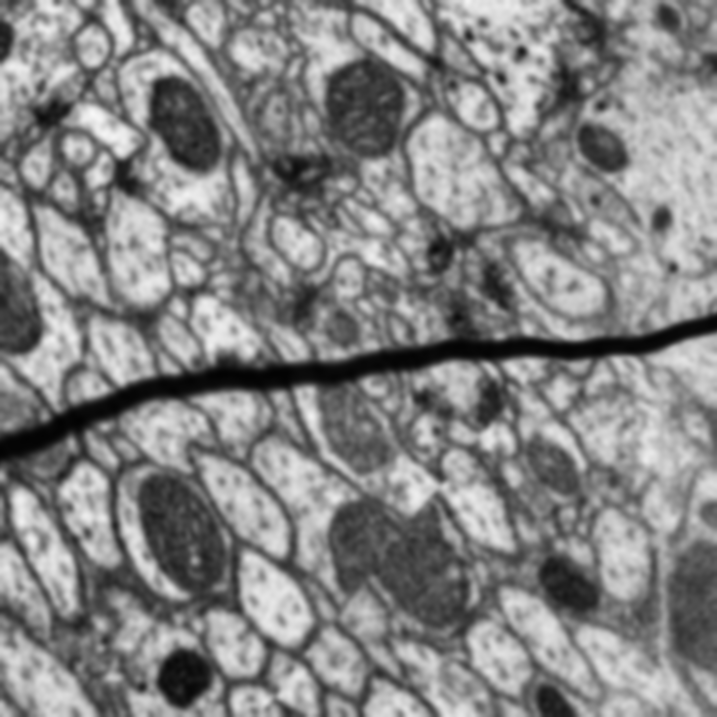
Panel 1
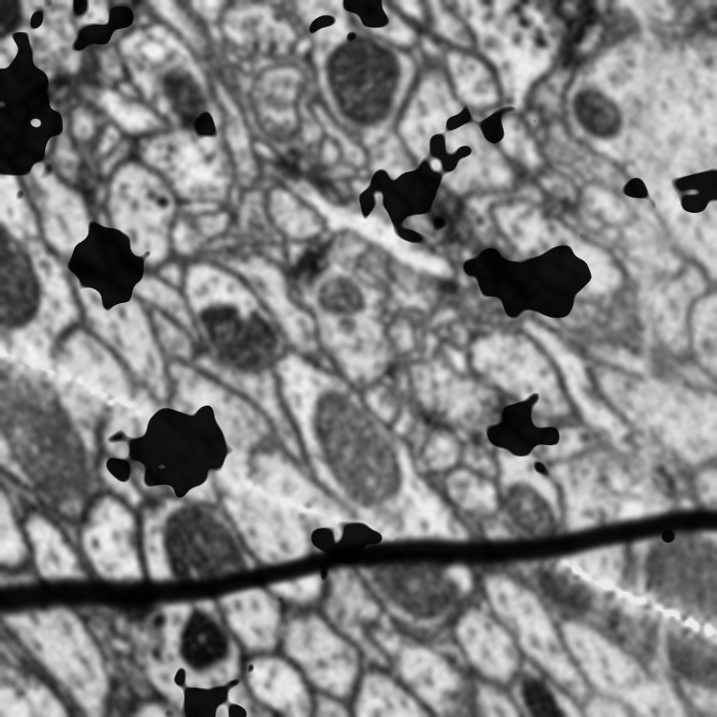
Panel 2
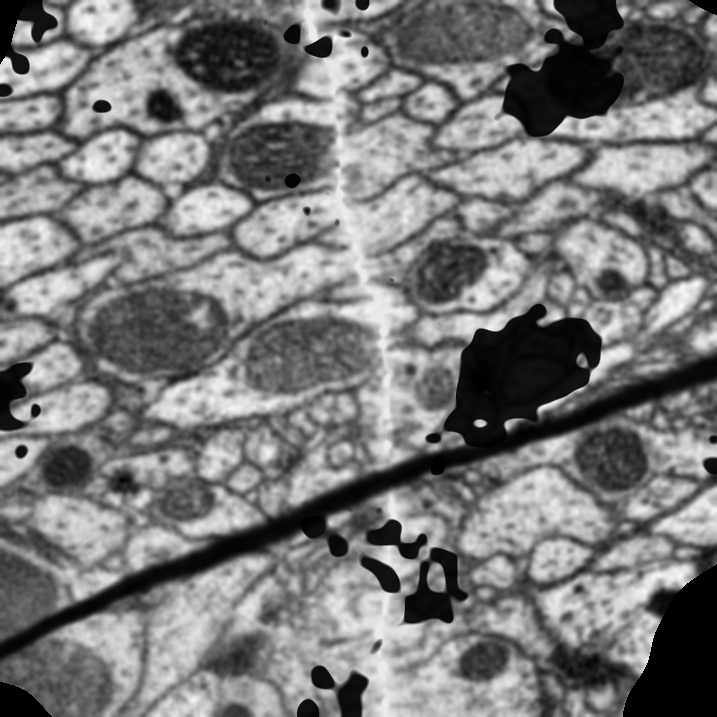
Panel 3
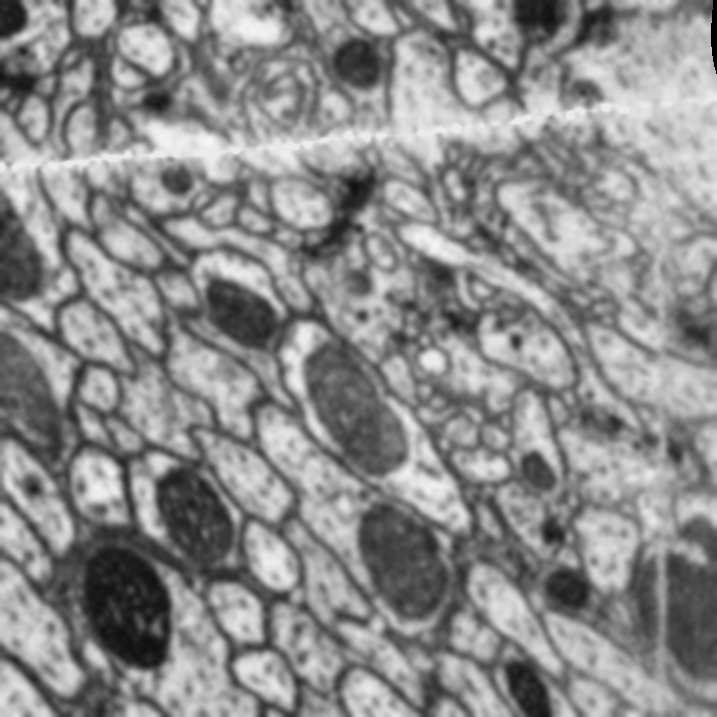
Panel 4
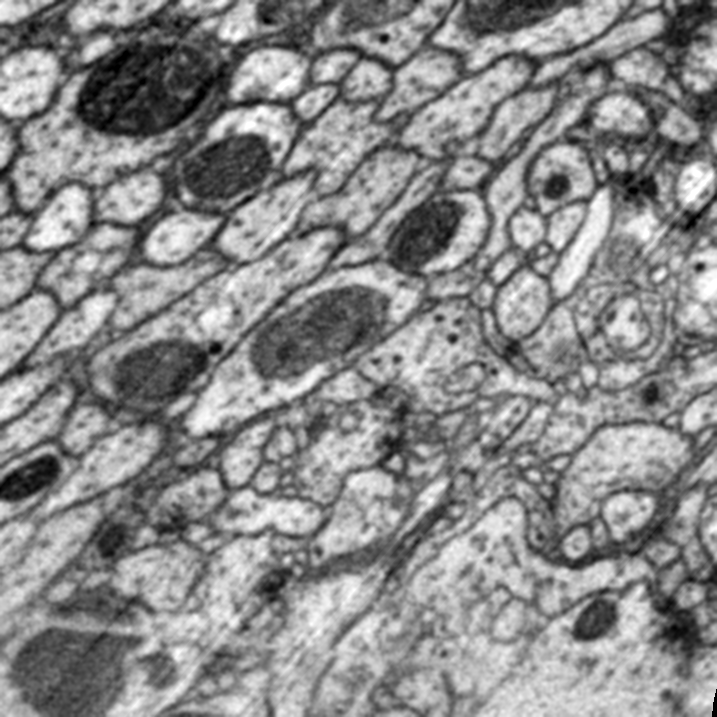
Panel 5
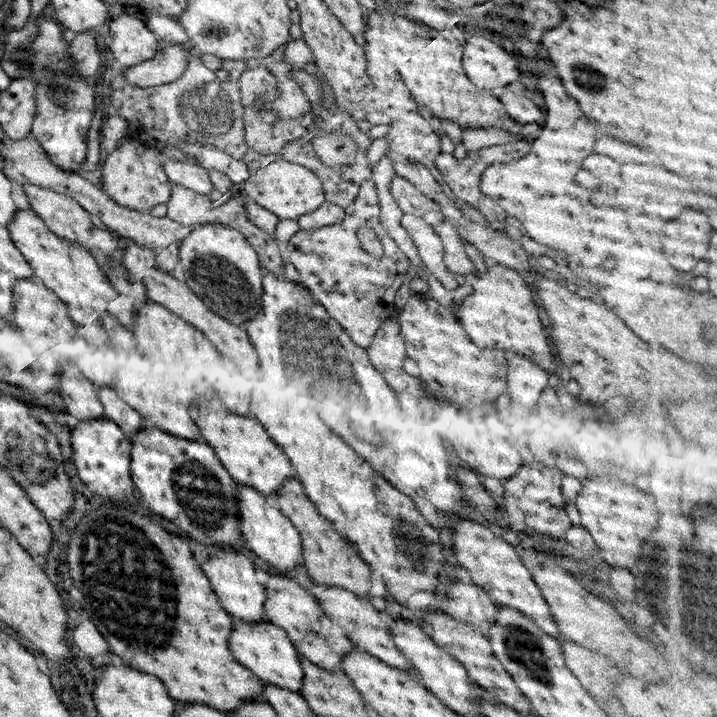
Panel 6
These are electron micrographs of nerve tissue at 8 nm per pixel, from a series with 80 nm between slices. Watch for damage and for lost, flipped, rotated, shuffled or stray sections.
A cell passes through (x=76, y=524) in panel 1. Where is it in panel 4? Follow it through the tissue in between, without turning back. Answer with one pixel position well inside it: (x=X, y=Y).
(x=96, y=479)

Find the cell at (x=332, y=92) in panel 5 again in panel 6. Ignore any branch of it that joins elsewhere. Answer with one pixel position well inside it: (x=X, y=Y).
(x=125, y=417)

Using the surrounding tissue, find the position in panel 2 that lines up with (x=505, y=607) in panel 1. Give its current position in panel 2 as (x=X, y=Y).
(x=502, y=609)

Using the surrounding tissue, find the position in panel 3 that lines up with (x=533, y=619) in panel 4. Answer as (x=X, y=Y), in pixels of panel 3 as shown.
(x=59, y=427)

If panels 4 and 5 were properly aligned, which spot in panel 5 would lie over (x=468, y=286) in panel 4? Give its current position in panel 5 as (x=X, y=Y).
(x=419, y=466)

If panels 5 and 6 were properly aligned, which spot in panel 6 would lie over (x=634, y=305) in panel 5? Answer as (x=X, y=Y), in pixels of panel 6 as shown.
(x=256, y=96)

